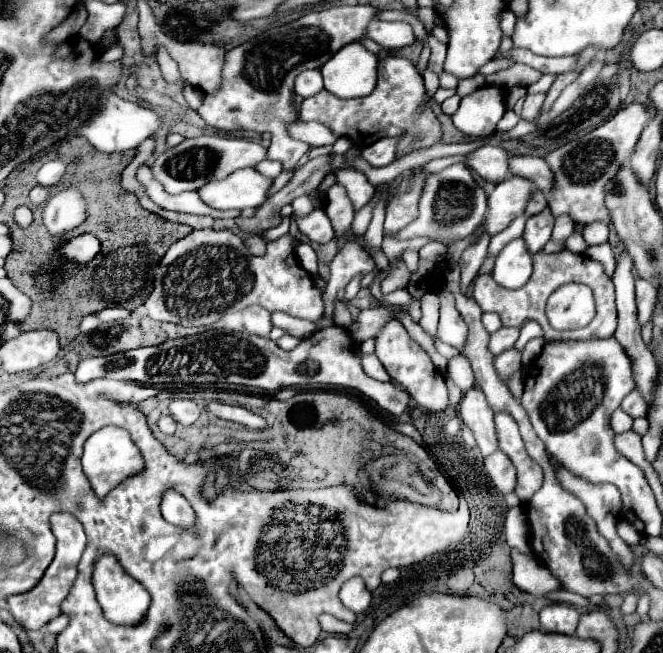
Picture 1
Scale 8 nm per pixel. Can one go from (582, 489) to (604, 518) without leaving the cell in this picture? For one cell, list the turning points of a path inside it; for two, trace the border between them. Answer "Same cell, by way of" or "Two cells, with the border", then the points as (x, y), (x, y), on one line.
Same cell, by way of (596, 504)

